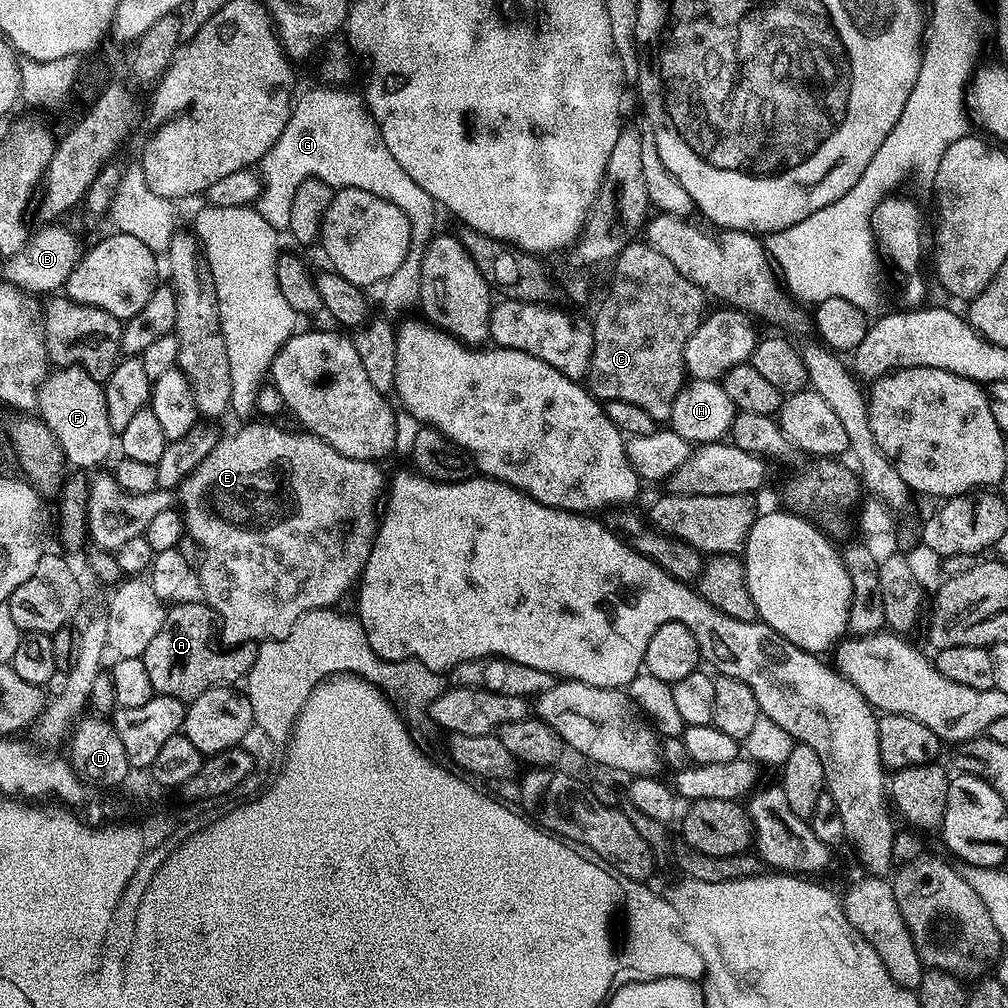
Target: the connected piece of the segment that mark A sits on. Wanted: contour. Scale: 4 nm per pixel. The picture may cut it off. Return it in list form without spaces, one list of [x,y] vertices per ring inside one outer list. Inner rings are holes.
[[[197,602],[197,604],[180,603],[173,603],[165,611],[162,630],[158,630],[158,635],[150,641],[150,646],[146,646],[142,657],[146,662],[146,671],[150,673],[150,686],[153,693],[169,695],[170,698],[191,702],[198,699],[202,694],[206,694],[206,690],[211,688],[239,685],[239,680],[241,683],[254,666],[257,645],[249,642],[229,648],[222,646],[221,641],[218,639],[218,624],[214,619],[212,609],[203,602]]]

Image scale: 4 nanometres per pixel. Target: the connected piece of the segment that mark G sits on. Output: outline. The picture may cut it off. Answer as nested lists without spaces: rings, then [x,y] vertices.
[[[340,86],[319,87],[312,88],[309,92],[302,93],[301,96],[299,93],[295,97],[292,113],[286,122],[286,130],[282,130],[278,142],[274,142],[274,146],[260,161],[258,165],[260,195],[256,197],[254,207],[257,212],[262,214],[262,218],[266,218],[266,222],[270,222],[270,226],[287,230],[290,226],[290,206],[294,199],[294,192],[298,190],[298,186],[303,180],[308,179],[326,182],[334,190],[341,188],[366,190],[370,194],[378,194],[378,198],[398,206],[398,210],[402,210],[402,214],[406,214],[406,218],[410,222],[410,244],[407,246],[406,256],[398,269],[394,270],[394,273],[387,276],[380,284],[368,284],[368,287],[365,288],[365,295],[375,307],[378,305],[388,312],[400,312],[411,305],[413,307],[420,297],[422,254],[437,231],[438,205],[436,199],[430,194],[426,194],[426,190],[422,190],[422,186],[418,186],[418,182],[414,182],[414,178],[410,178],[410,174],[406,174],[406,170],[402,170],[402,166],[398,166],[398,162],[394,162],[394,154],[390,154],[390,150],[386,150],[386,142],[382,142],[382,134],[378,130],[371,112],[368,111],[363,95],[355,96],[352,92],[344,92],[348,90]]]

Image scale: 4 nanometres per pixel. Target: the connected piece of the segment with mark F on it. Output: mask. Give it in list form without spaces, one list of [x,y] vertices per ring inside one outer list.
[[[76,364],[57,367],[49,371],[36,391],[39,419],[52,431],[58,446],[62,446],[64,459],[76,468],[96,470],[111,452],[114,452],[114,433],[106,418],[104,385]]]

